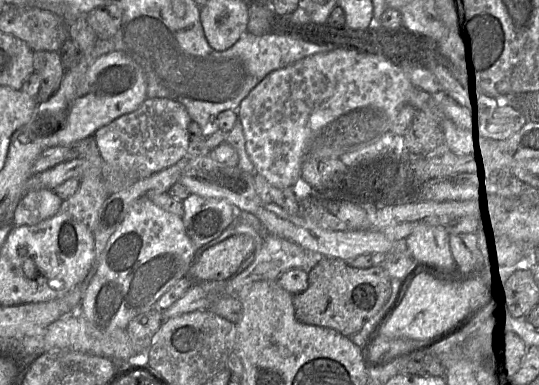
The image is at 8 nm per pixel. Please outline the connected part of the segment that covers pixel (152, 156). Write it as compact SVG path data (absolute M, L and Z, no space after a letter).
M147 98L135 111L99 128L93 139L105 164L141 180L187 157L187 127L190 121L180 103L167 98Z

